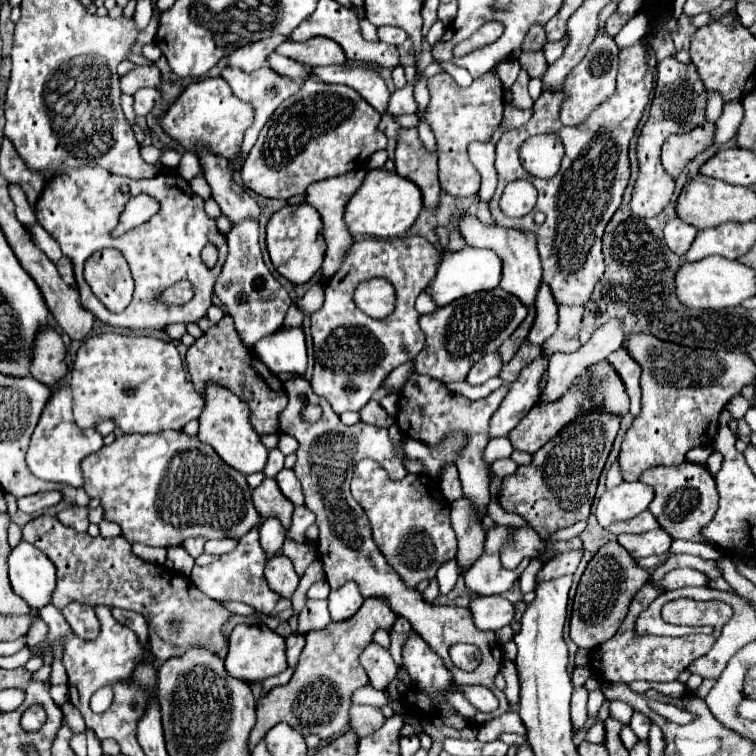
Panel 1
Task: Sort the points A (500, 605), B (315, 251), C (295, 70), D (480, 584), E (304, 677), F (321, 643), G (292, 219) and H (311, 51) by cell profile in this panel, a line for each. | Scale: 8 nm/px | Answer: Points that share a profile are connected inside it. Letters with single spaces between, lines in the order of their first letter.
A
B G
C
D
E F
H

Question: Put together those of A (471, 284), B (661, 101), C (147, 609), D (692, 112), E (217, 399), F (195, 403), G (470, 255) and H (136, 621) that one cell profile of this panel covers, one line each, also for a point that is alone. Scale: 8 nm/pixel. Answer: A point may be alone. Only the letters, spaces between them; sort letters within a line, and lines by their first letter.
A G
B D
C
E
F
H

